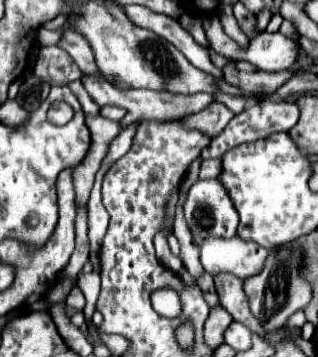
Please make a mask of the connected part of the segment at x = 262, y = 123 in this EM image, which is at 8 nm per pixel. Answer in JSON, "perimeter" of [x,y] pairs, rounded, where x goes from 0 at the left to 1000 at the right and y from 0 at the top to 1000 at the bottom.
{"perimeter":[[[846,272],[846,277],[821,277],[821,283],[789,283],[777,294],[777,305],[758,317],[758,322],[739,322],[720,350],[695,367],[695,378],[682,378],[657,412],[651,412],[651,434],[657,440],[676,440],[676,445],[695,445],[708,423],[758,406],[758,401],[783,401],[783,395],[808,395],[808,389],[833,389],[858,373],[877,373],[877,367],[909,367],[940,333],[940,305],[928,289],[903,289],[890,277],[865,277],[865,272]]]}

